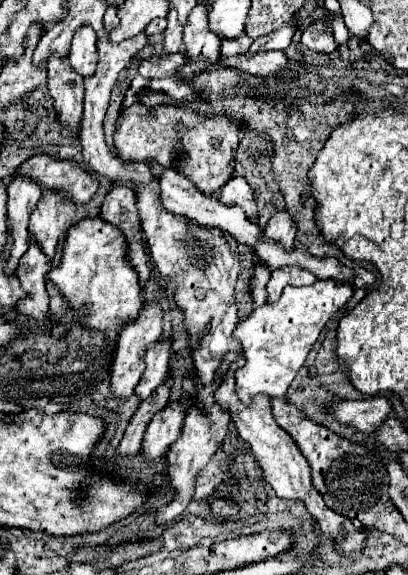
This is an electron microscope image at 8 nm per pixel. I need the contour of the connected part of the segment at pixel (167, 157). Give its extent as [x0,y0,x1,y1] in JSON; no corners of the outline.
[114,104,240,194]

